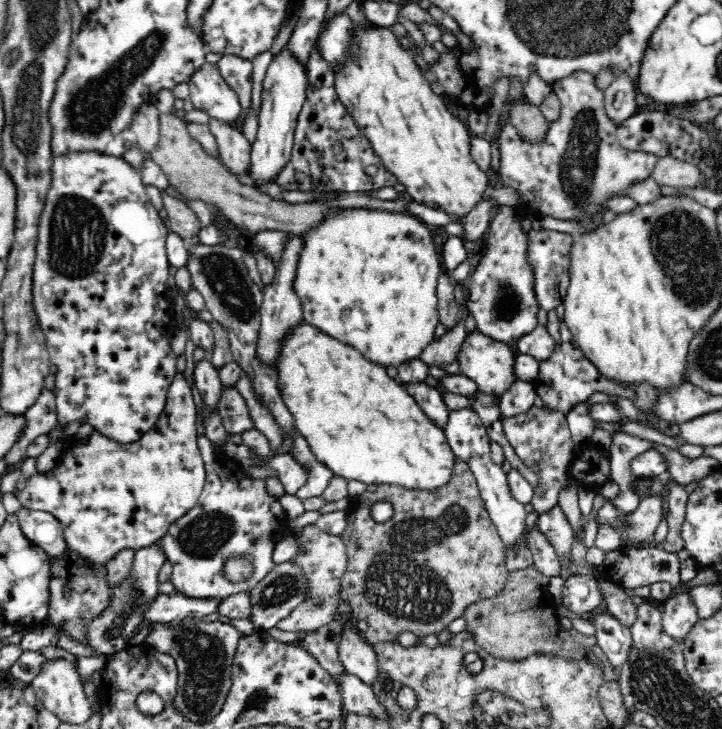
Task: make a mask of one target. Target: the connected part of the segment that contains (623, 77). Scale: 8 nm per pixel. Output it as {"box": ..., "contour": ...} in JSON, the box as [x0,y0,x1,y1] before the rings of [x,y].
{"box":[604,73,639,124],"contour":[[[620,73],[605,88],[604,102],[606,114],[618,124],[639,111],[634,85],[626,73]]]}

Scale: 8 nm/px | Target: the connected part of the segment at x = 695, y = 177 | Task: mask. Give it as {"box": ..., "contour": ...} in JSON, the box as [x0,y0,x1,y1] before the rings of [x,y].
{"box":[651,156,699,188],"contour":[[[672,156],[658,157],[651,178],[659,185],[675,188],[699,185],[699,170],[696,165]]]}

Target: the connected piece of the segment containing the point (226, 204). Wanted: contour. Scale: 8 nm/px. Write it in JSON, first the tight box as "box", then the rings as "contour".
{"box":[149,113,348,236],"contour":[[[160,113],[159,114],[159,139],[158,142],[156,143],[156,146],[150,150],[149,155],[151,157],[151,160],[160,166],[160,169],[166,174],[166,177],[168,177],[168,181],[170,182],[169,186],[174,187],[176,191],[178,191],[178,194],[182,195],[184,199],[186,199],[186,203],[193,205],[196,207],[198,203],[202,200],[202,202],[206,203],[206,206],[210,205],[212,207],[216,207],[216,209],[220,210],[222,212],[222,215],[224,215],[227,220],[230,220],[234,225],[238,227],[244,227],[246,230],[250,231],[250,233],[258,233],[261,231],[268,231],[268,230],[278,230],[282,231],[283,233],[288,233],[288,234],[294,234],[296,236],[304,236],[306,232],[310,232],[312,228],[316,228],[320,222],[322,222],[322,219],[324,217],[330,216],[330,214],[336,214],[336,212],[340,212],[340,210],[348,210],[348,209],[340,209],[340,208],[328,208],[324,206],[323,204],[315,203],[315,202],[310,202],[310,203],[304,203],[304,204],[289,204],[284,201],[278,201],[278,200],[273,200],[268,194],[263,194],[261,193],[256,187],[250,188],[250,186],[246,186],[246,184],[240,183],[240,180],[238,180],[236,175],[233,175],[232,173],[229,172],[229,170],[226,168],[226,166],[221,162],[221,160],[218,157],[214,157],[210,155],[210,153],[206,153],[204,151],[204,147],[200,145],[200,143],[197,140],[194,140],[193,136],[190,136],[190,133],[188,132],[186,123],[182,121],[182,119],[176,117],[174,114],[164,114]]]}

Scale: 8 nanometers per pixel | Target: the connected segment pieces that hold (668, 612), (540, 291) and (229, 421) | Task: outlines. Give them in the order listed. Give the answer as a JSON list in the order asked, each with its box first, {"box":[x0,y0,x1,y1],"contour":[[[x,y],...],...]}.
[{"box":[662,586,699,643],"contour":[[[676,586],[671,595],[662,602],[662,624],[666,634],[672,635],[679,643],[686,640],[687,634],[699,619],[694,601],[688,591]]]},{"box":[526,230,574,311],"contour":[[[531,230],[528,234],[526,260],[533,272],[534,291],[545,311],[556,309],[566,298],[569,281],[570,250],[574,236],[556,230]]]},{"box":[217,386,255,435],"contour":[[[223,386],[221,388],[217,410],[222,417],[225,429],[230,435],[241,434],[245,430],[255,428],[255,422],[250,418],[244,397],[235,386]]]}]

